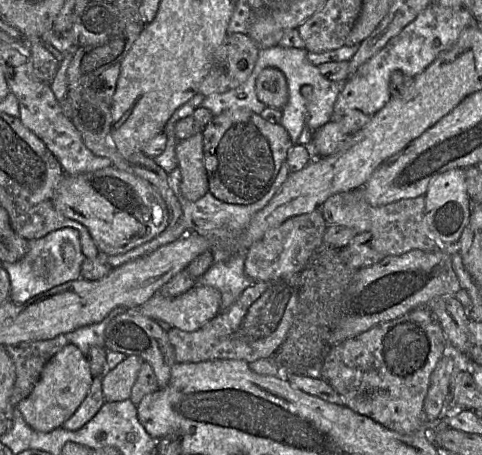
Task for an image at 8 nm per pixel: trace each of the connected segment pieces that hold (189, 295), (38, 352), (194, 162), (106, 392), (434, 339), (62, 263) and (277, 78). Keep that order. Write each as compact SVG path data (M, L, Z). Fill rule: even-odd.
M203 285L176 297L155 295L139 311L155 320L185 332L193 332L211 321L221 310L220 290Z
M62 334L49 340L6 346L16 371L16 380L10 398L15 408L33 392L46 363L68 344L66 334Z
M203 131L180 140L175 151L182 176L182 195L195 202L209 191L208 174L204 165Z
M129 355L114 369L102 374L102 391L105 402L130 399L132 387L143 362L140 356Z
M429 308L415 309L399 318L378 324L368 331L365 331L353 339L347 339L342 343L331 346L319 367L319 377L326 381L342 397L344 406L354 412L367 416L380 423L388 429L400 434L411 434L418 431L425 422L424 401L429 389L430 378L437 366L439 360L446 355L447 337L437 319L434 317Z
M61 228L46 236L29 241L26 255L18 262L4 262L3 267L10 279L10 300L24 304L30 299L59 285L81 278L81 267L86 259L82 252L79 232L73 228ZM72 245L75 256L72 261L66 261L62 254L64 246Z
M267 67L261 71L256 79L256 94L266 107L282 108L288 102L288 87L284 74L274 68Z

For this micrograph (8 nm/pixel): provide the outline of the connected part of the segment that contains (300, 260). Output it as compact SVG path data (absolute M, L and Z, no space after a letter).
M317 208L312 212L293 216L280 226L268 230L246 251L246 275L253 283L258 283L299 273L313 253L323 245L323 236L327 226L321 208Z

